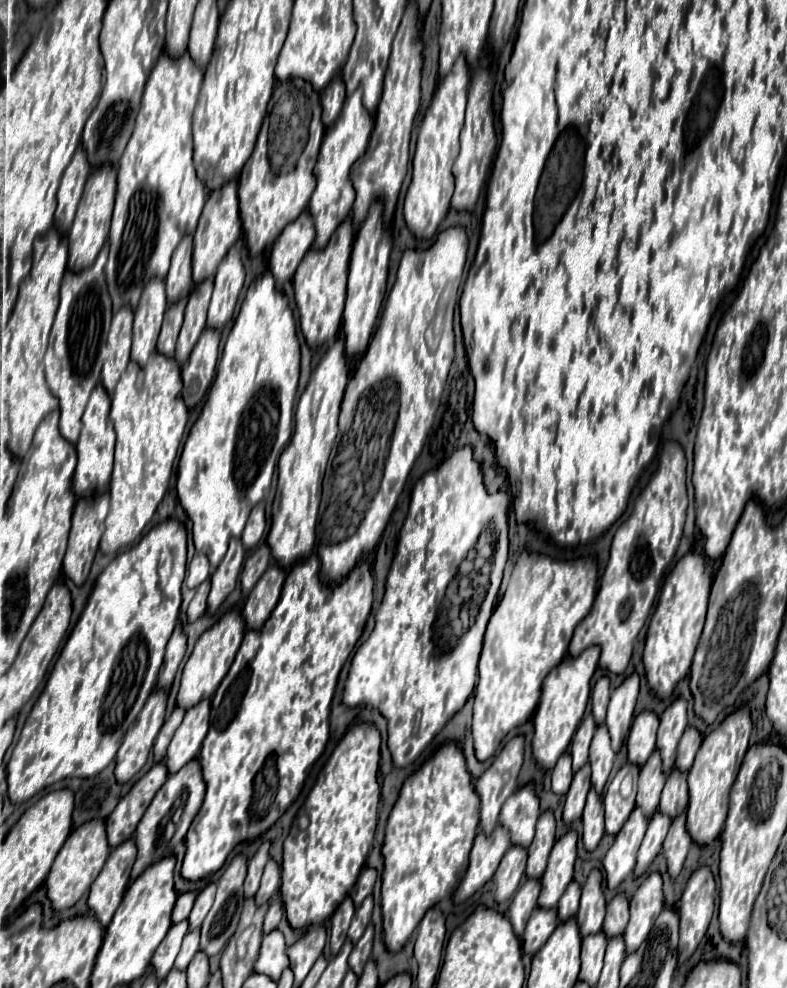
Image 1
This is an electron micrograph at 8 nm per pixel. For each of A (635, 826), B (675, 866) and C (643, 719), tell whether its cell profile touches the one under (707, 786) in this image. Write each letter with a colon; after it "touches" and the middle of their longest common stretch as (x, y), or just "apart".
A: apart
B: touches (686, 828)
C: apart

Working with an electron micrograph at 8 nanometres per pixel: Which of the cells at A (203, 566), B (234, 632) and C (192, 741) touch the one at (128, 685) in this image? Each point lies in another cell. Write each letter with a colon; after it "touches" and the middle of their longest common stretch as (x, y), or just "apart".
A: touches (185, 572)
B: apart
C: apart

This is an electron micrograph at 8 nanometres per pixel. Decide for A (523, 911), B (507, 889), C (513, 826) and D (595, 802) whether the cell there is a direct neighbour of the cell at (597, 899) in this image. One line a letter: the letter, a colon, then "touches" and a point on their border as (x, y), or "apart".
A: apart
B: apart
C: apart
D: apart

